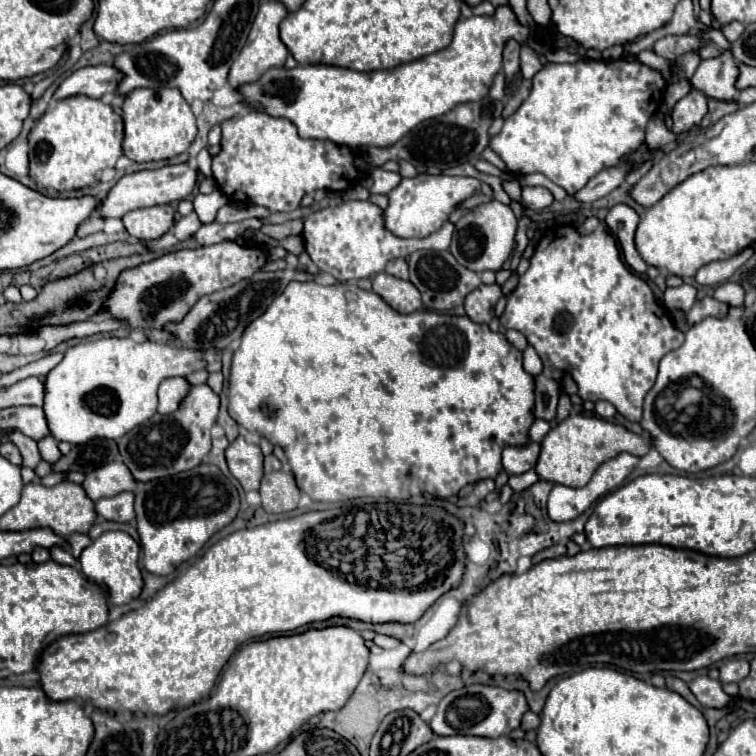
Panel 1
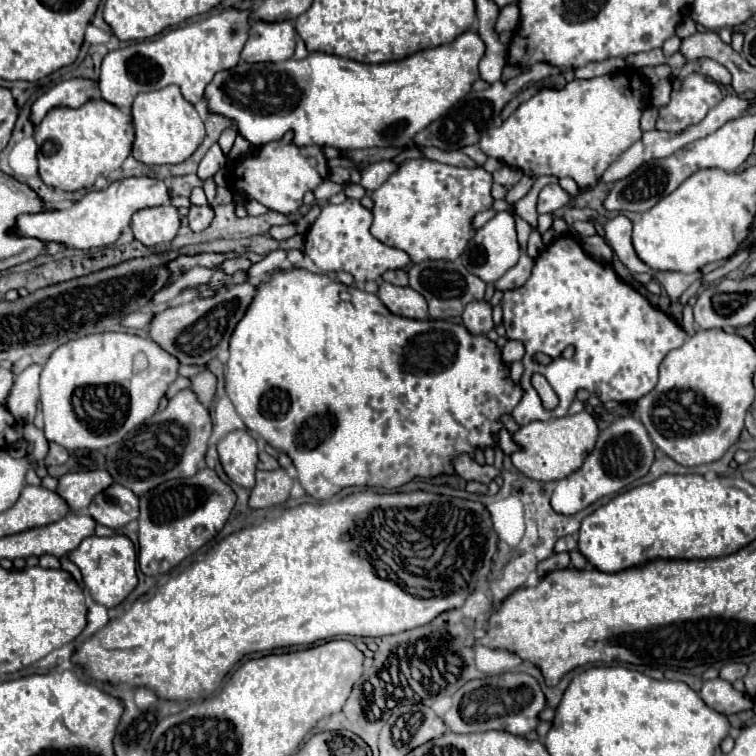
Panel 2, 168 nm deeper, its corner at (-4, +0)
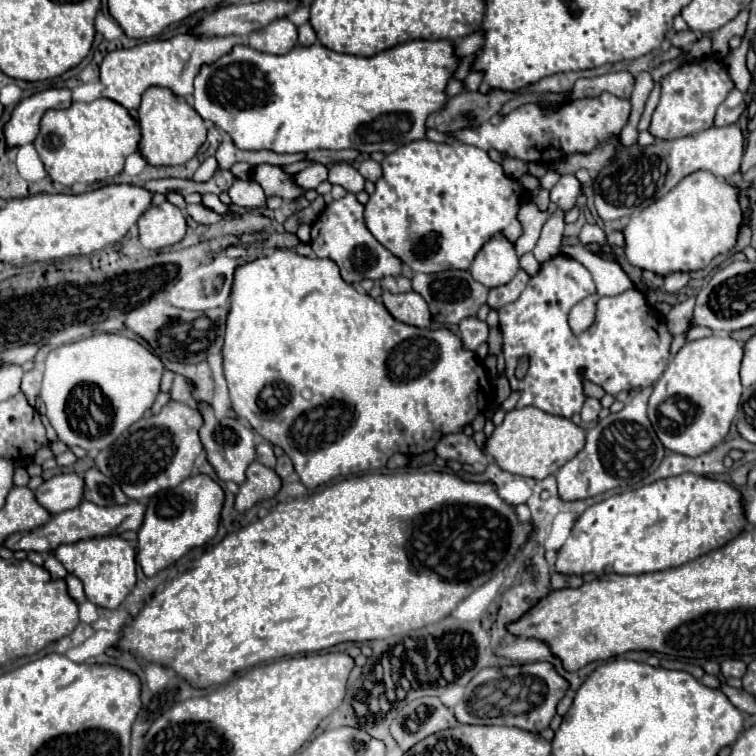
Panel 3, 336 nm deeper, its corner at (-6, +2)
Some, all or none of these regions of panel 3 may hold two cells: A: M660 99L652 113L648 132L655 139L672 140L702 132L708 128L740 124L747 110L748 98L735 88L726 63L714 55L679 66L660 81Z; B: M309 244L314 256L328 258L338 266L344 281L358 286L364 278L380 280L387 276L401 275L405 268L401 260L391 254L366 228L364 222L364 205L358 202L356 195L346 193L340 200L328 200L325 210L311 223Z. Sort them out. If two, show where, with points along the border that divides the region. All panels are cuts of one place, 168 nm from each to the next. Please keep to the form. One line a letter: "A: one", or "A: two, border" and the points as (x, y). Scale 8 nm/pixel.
A: two, border (734, 88), (716, 109), (713, 119), (715, 124)
B: one

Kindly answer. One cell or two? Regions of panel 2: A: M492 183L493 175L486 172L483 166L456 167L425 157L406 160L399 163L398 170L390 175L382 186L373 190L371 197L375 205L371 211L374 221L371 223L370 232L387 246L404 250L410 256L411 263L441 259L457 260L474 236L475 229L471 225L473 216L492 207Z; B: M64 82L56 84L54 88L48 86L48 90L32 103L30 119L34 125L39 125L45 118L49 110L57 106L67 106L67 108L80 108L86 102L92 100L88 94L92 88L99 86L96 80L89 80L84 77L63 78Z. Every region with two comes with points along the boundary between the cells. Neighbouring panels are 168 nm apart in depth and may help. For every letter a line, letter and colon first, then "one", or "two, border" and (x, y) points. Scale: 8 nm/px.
A: one
B: one

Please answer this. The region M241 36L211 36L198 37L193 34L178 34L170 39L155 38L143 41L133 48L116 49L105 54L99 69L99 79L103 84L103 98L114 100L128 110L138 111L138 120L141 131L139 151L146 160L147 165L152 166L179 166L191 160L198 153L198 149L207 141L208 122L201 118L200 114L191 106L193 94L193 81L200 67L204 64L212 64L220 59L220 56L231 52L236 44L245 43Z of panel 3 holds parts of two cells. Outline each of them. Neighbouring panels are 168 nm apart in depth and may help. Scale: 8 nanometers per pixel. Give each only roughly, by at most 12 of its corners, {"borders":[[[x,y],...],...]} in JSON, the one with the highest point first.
{"borders":[[[178,34],[105,54],[103,98],[128,110],[150,87],[191,100],[200,67],[241,36]],[[150,87],[138,111],[139,151],[179,166],[207,141],[190,100]]]}

